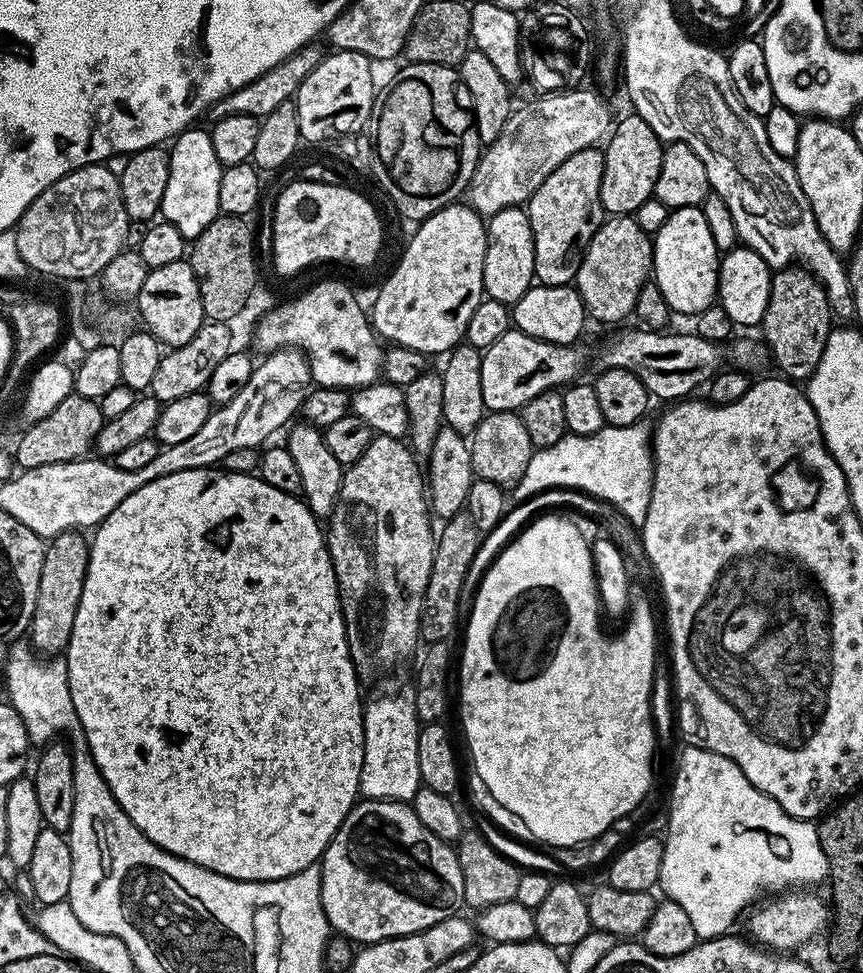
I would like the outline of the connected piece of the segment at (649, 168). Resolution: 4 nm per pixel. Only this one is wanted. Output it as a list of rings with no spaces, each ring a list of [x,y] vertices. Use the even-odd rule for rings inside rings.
[[[629,114],[615,121],[606,143],[603,145],[604,169],[602,170],[602,190],[600,191],[600,201],[608,216],[631,216],[642,206],[642,202],[653,199],[658,182],[658,174],[662,170],[662,158],[664,157],[665,145],[650,130],[650,126],[641,116]]]

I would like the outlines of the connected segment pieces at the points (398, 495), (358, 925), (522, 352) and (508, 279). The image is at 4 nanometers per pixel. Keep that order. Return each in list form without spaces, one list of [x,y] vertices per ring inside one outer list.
[[[373,435],[370,446],[359,456],[353,464],[347,465],[344,481],[340,487],[340,496],[332,508],[331,516],[326,520],[326,539],[328,542],[328,553],[334,566],[336,575],[336,589],[340,592],[340,609],[344,615],[344,629],[348,639],[348,653],[356,667],[356,675],[365,681],[375,681],[389,675],[391,668],[396,668],[412,651],[416,644],[421,643],[420,638],[420,615],[422,614],[422,602],[426,594],[426,586],[430,582],[430,570],[436,553],[437,533],[432,532],[433,517],[430,515],[430,501],[426,495],[426,476],[422,471],[422,464],[418,461],[417,453],[401,438],[390,438],[389,436]]]
[[[361,799],[352,805],[346,818],[338,826],[338,830],[332,836],[332,841],[326,846],[322,859],[319,861],[320,877],[322,878],[322,910],[328,919],[329,929],[339,934],[349,942],[355,942],[363,946],[373,944],[386,938],[414,934],[418,930],[426,930],[434,926],[434,922],[442,922],[442,918],[450,918],[461,911],[464,904],[464,887],[462,886],[462,870],[456,857],[456,849],[449,841],[440,840],[422,822],[418,822],[418,814],[414,814],[411,803],[398,800],[370,800]]]
[[[510,330],[482,352],[482,402],[488,412],[516,412],[530,398],[538,394],[563,389],[573,383],[584,364],[580,346],[551,344],[528,336],[519,330]]]
[[[523,207],[503,208],[498,214],[487,217],[488,245],[486,258],[482,266],[484,295],[489,300],[497,300],[509,306],[517,304],[533,287],[534,270],[534,234],[530,230],[530,218]]]

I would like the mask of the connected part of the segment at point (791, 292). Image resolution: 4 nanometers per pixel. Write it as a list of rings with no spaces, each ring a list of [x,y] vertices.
[[[803,266],[781,268],[773,275],[770,286],[770,302],[766,306],[766,314],[762,321],[764,336],[762,343],[770,360],[781,368],[783,375],[793,382],[807,381],[818,366],[818,358],[822,358],[822,350],[828,341],[828,333],[833,331],[834,313],[828,305],[824,285]]]

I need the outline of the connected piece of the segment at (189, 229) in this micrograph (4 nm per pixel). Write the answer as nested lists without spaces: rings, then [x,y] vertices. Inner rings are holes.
[[[193,126],[181,132],[179,136],[175,137],[173,144],[176,145],[170,148],[168,158],[170,174],[166,182],[166,194],[162,194],[159,215],[167,223],[178,226],[178,234],[182,234],[185,241],[191,242],[199,238],[202,230],[206,230],[206,226],[210,226],[210,222],[214,222],[217,216],[221,215],[220,203],[218,202],[218,186],[222,182],[225,165],[221,164],[218,154],[214,154],[211,131],[204,129],[203,132],[199,126]]]

